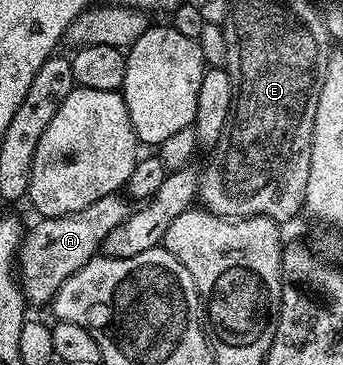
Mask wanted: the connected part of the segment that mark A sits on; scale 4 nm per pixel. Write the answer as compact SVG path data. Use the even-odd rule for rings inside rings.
M115 194L100 198L92 202L92 206L84 206L84 210L67 216L39 219L39 224L23 235L16 253L16 272L20 277L23 297L29 303L31 300L34 304L49 305L61 284L90 259L99 255L106 236L112 234L112 230L120 226L120 222L124 222L131 211L131 205L121 195Z

